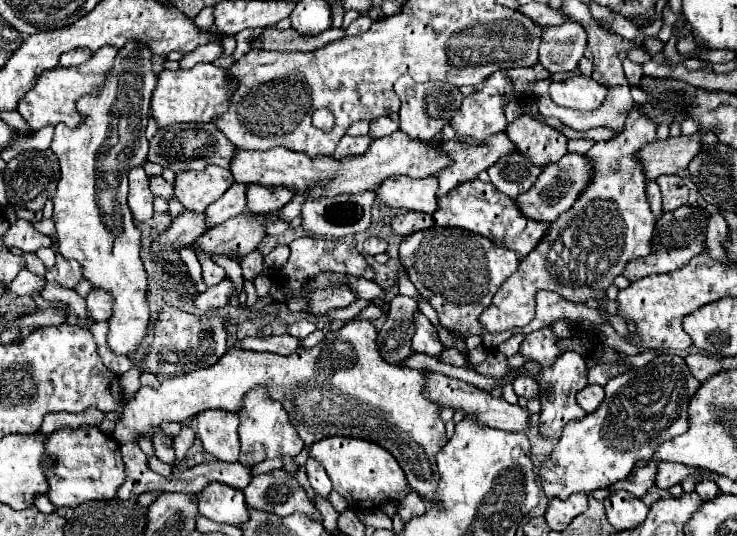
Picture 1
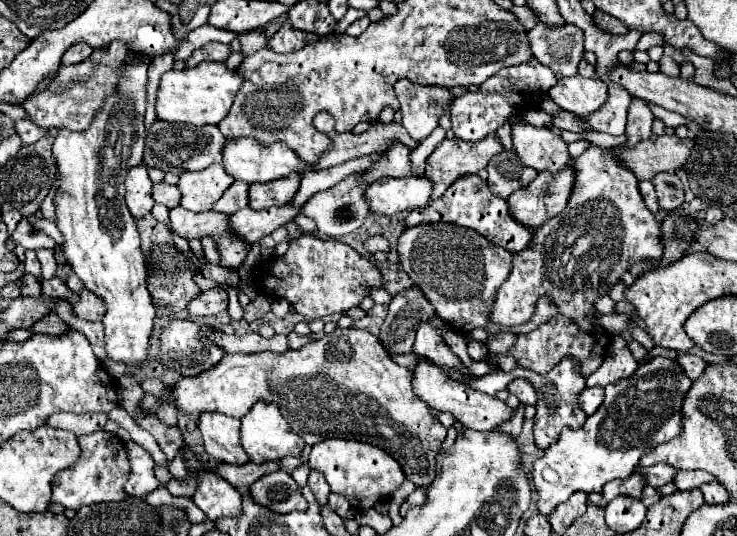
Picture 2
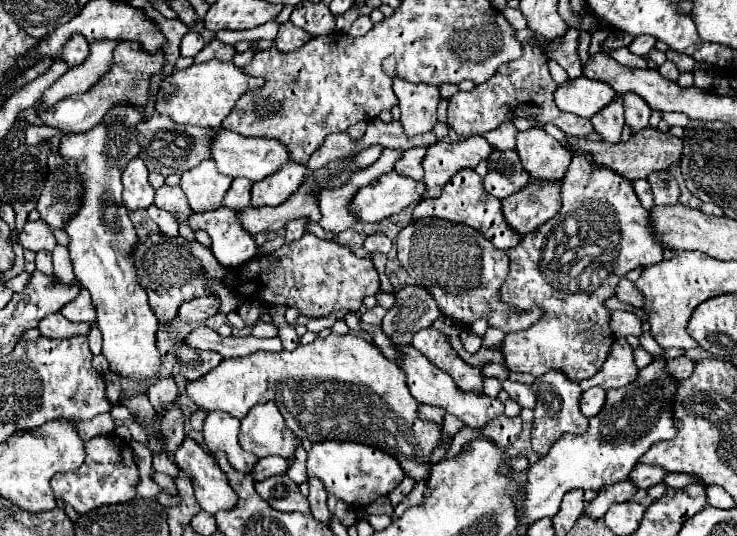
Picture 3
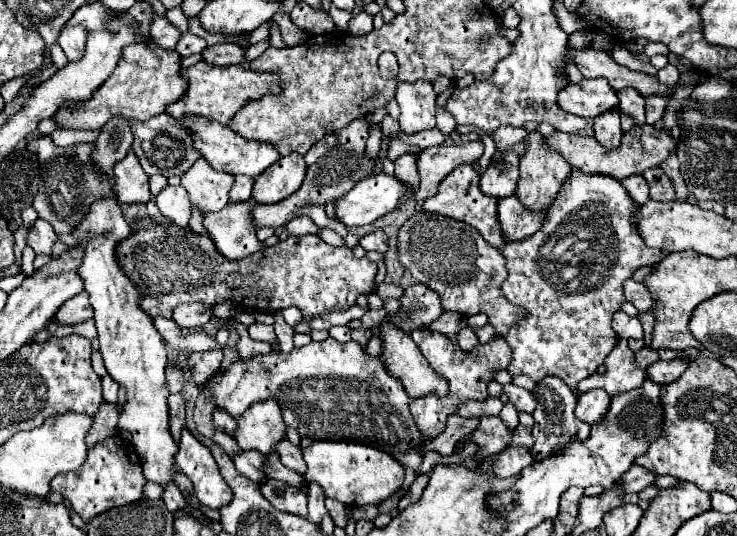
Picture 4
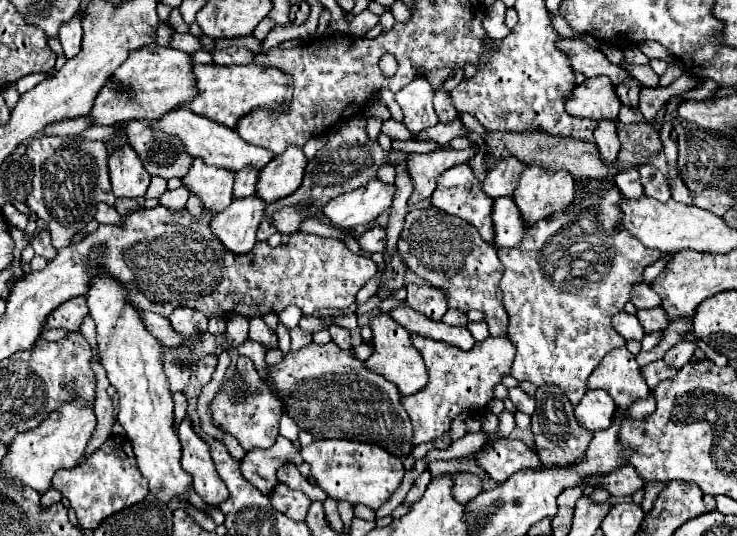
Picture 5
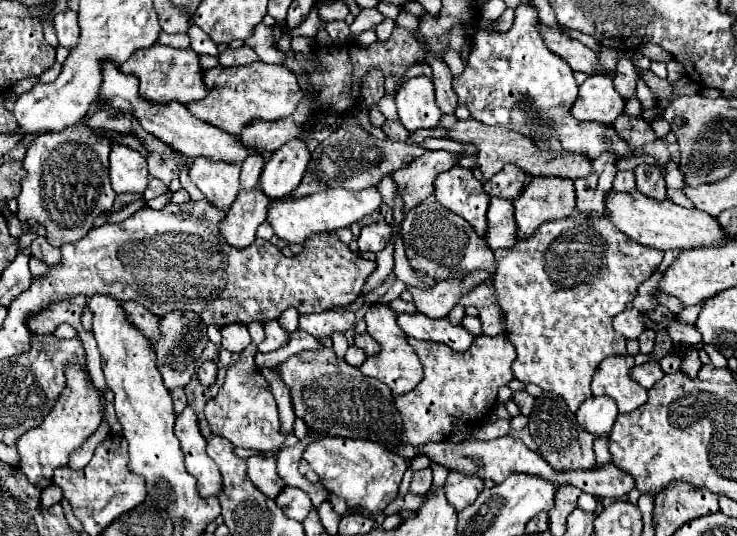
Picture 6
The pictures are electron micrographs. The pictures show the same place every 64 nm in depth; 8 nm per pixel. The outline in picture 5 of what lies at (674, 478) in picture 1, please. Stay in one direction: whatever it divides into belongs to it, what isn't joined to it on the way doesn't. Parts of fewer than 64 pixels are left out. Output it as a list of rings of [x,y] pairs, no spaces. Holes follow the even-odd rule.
[[[626,464],[624,468],[604,476],[604,478],[598,478],[598,480],[592,480],[590,486],[596,486],[596,488],[604,488],[610,492],[610,496],[626,496],[626,494],[634,494],[636,490],[644,488],[644,480],[640,480],[636,468],[632,468],[630,464]]]

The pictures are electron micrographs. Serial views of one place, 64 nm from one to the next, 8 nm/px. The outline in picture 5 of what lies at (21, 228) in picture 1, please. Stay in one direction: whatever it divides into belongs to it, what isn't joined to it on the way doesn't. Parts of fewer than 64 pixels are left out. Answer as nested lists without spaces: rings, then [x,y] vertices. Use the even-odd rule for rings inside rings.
[[[38,220],[36,224],[38,224],[38,234],[32,238],[30,244],[32,244],[32,248],[34,248],[36,254],[44,256],[46,260],[52,260],[52,258],[56,256],[56,250],[54,250],[54,246],[50,244],[50,232],[48,232],[48,226],[46,226],[44,220]]]

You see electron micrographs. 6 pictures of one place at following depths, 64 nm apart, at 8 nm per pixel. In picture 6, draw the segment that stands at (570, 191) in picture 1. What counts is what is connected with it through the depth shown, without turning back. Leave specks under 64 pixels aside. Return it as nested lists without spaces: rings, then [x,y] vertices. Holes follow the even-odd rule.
[[[492,198],[488,208],[488,234],[486,242],[492,250],[512,248],[516,240],[516,220],[512,216],[514,204],[512,200]]]

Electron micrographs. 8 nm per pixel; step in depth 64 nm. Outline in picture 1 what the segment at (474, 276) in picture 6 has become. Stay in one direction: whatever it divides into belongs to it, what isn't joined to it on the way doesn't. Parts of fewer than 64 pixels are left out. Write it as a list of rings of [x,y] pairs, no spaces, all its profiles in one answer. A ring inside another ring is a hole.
[[[398,294],[394,300],[390,300],[390,312],[386,316],[382,330],[378,332],[380,354],[390,364],[402,364],[412,352],[410,348],[410,340],[414,334],[412,316],[416,310],[418,304],[414,298]]]

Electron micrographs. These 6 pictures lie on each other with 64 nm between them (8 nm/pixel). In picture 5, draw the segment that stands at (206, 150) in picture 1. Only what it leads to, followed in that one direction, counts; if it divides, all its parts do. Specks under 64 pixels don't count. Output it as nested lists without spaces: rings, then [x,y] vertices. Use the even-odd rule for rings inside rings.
[[[126,122],[124,132],[128,134],[130,146],[150,176],[162,176],[164,180],[170,180],[172,176],[182,178],[190,170],[194,156],[188,156],[188,152],[184,152],[180,140],[172,140],[172,136],[156,132],[156,128],[152,128],[152,122]]]

